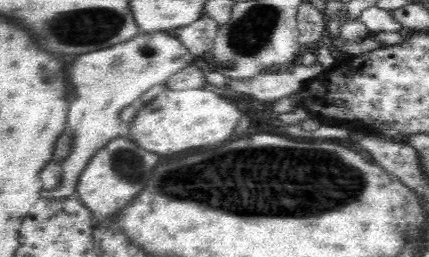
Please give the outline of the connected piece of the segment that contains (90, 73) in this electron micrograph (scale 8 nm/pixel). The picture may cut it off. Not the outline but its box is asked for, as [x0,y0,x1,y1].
[47,33,194,202]

